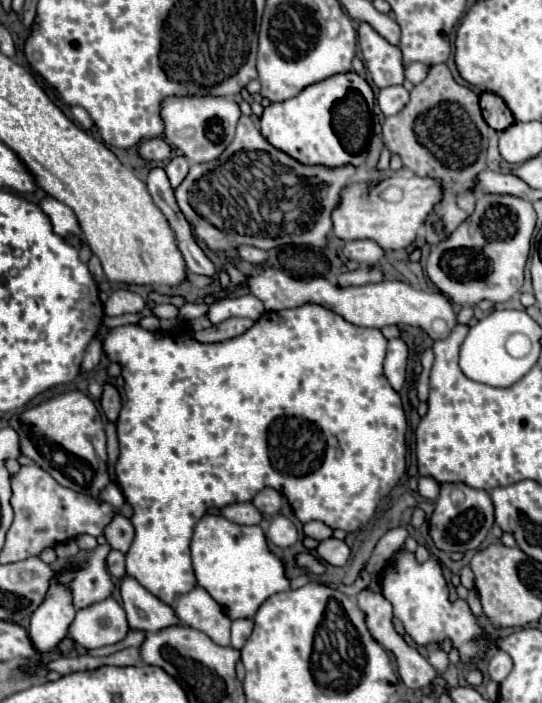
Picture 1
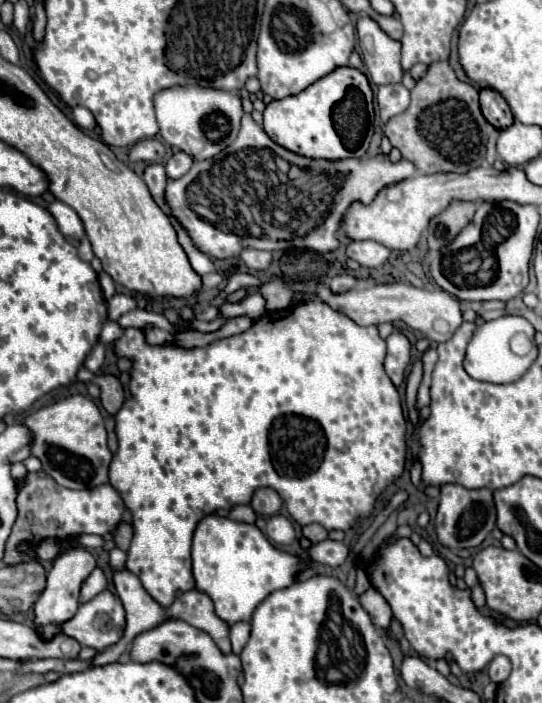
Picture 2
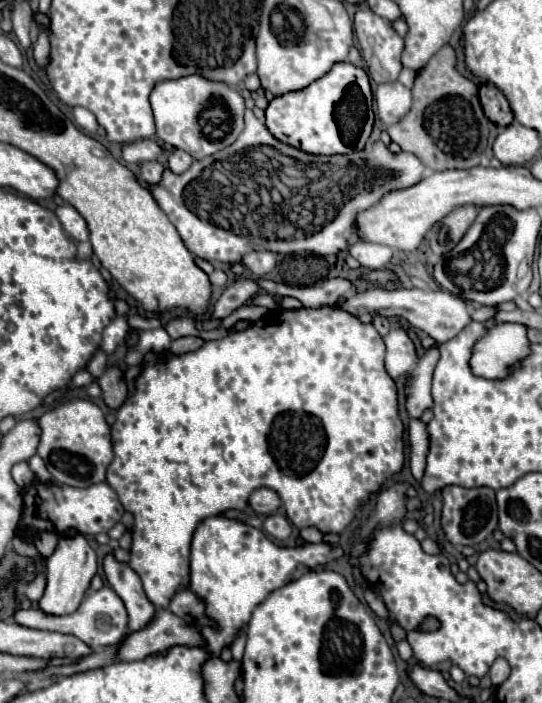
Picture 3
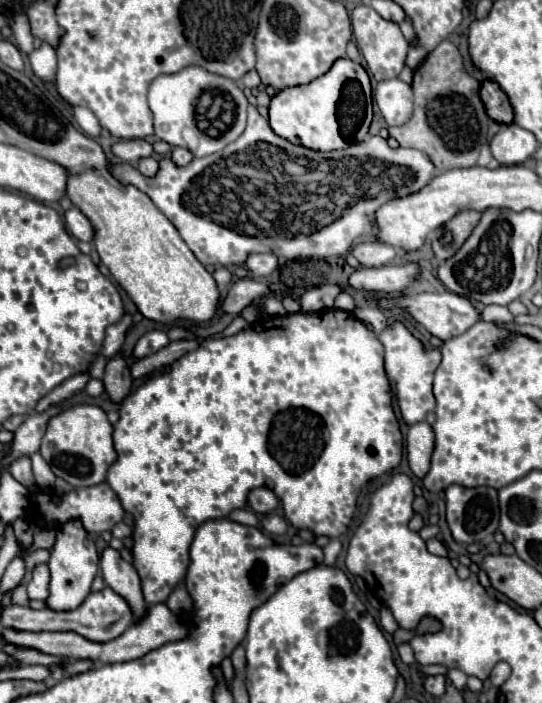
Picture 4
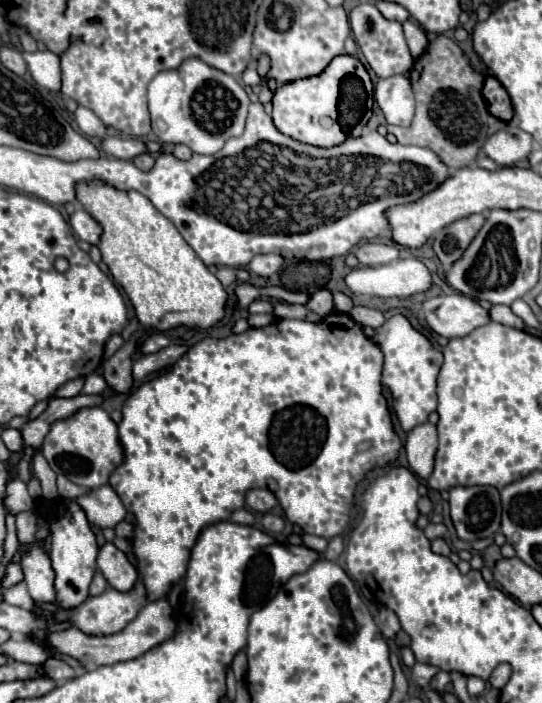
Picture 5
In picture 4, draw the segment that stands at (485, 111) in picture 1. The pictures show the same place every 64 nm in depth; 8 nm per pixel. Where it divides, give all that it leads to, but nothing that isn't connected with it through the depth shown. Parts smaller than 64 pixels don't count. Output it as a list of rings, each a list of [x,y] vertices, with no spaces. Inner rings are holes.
[[[492,80],[482,82],[480,98],[492,120],[496,120],[500,124],[512,124],[512,106],[508,102],[508,96],[496,82],[492,82]]]

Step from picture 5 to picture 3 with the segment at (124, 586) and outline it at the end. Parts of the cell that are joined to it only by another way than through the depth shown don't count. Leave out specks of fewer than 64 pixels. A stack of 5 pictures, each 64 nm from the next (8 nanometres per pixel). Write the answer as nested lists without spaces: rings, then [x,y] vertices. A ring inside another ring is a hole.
[[[108,554],[104,560],[104,572],[106,572],[106,578],[108,578],[112,590],[122,598],[122,602],[128,610],[126,636],[148,626],[154,620],[156,606],[144,594],[142,582],[136,576],[136,572],[132,572],[132,568],[128,564],[116,562],[112,554]]]

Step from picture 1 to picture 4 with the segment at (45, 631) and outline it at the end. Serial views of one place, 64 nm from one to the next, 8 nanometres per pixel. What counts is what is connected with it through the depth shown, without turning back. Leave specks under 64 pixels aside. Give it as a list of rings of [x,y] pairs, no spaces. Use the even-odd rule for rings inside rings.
[[[72,520],[58,528],[56,544],[50,552],[48,560],[50,568],[50,594],[46,598],[46,606],[56,612],[76,610],[84,598],[90,594],[90,584],[98,572],[98,552],[88,532],[84,532],[78,520]]]

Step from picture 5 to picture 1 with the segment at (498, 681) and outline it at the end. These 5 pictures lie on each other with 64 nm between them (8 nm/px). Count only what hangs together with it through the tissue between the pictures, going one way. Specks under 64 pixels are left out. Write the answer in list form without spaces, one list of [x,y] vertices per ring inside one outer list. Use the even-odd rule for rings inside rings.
[[[498,650],[498,652],[492,656],[490,664],[488,664],[490,678],[496,680],[496,682],[502,682],[502,680],[510,674],[510,670],[512,670],[512,658],[510,658],[506,652]]]

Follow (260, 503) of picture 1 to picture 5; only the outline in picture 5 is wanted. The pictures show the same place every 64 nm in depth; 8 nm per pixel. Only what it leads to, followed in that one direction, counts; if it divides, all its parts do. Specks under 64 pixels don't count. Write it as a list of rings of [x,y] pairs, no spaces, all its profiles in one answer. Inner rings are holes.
[[[250,490],[246,494],[246,506],[256,512],[270,512],[276,506],[276,496],[270,490]]]

